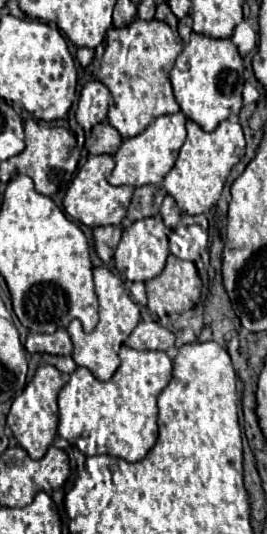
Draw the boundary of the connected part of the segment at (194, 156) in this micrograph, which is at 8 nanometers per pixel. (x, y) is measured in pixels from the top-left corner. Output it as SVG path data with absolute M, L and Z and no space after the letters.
M187 119L187 139L179 151L177 163L163 179L163 189L177 201L183 213L189 215L207 213L217 203L227 175L243 155L245 155L245 139L237 119L221 121L215 131L203 131L195 121Z

